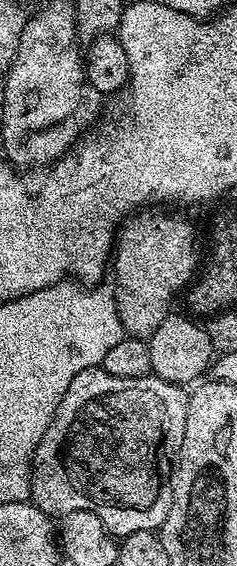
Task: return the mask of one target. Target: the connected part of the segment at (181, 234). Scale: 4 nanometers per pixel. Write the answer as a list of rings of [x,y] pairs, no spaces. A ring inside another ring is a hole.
[[[145,208],[140,212],[134,213],[132,216],[124,219],[120,223],[119,229],[115,234],[115,249],[111,254],[111,274],[114,274],[117,279],[111,282],[114,298],[117,300],[117,311],[119,312],[119,320],[123,324],[126,335],[130,338],[143,338],[148,340],[155,332],[155,328],[159,328],[159,324],[163,324],[163,320],[168,318],[171,311],[174,309],[173,297],[176,296],[177,290],[184,291],[186,287],[194,281],[195,275],[199,270],[199,262],[197,266],[197,234],[193,231],[193,226],[181,214],[164,214],[164,209],[161,208]]]

